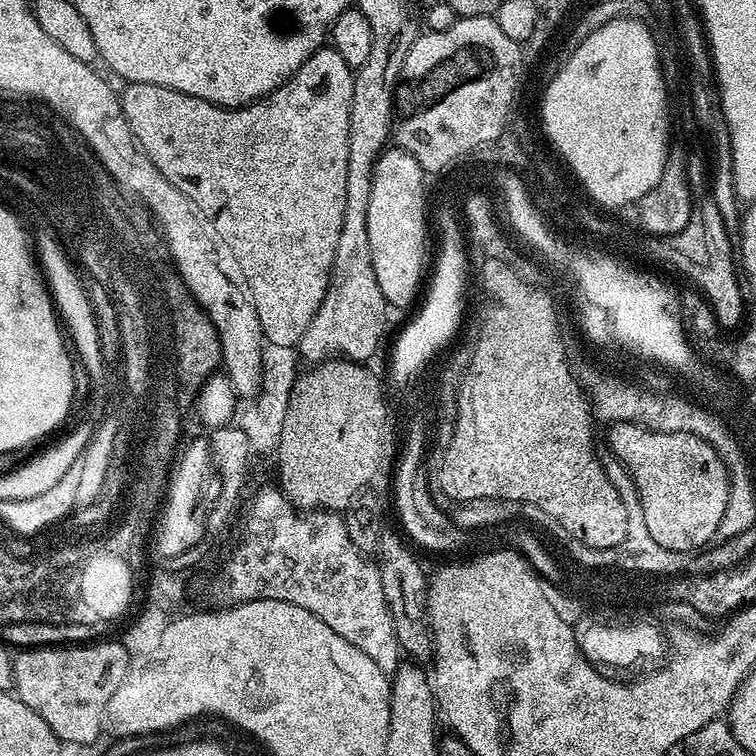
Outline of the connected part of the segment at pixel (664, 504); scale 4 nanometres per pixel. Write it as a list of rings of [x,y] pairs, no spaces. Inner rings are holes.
[[[657,432],[648,442],[644,442],[638,448],[638,452],[634,452],[634,472],[640,474],[640,482],[642,482],[642,490],[644,490],[644,496],[640,499],[642,510],[644,510],[644,516],[648,516],[647,526],[652,526],[651,537],[658,544],[664,542],[664,546],[668,544],[668,549],[672,551],[691,553],[699,551],[715,539],[718,524],[722,520],[722,514],[725,513],[728,493],[725,491],[724,469],[717,463],[716,456],[709,451],[709,444],[706,441],[700,439],[699,436],[694,435],[692,432]]]

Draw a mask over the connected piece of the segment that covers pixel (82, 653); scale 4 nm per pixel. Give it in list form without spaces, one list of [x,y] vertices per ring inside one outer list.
[[[108,639],[79,646],[43,646],[13,655],[14,695],[43,718],[63,743],[95,744],[101,739],[100,731],[105,731],[108,703],[129,669],[123,643]]]

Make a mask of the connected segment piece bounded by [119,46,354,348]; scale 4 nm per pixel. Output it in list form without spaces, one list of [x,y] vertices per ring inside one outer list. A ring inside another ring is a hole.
[[[322,46],[283,86],[243,108],[219,108],[202,98],[194,98],[190,94],[153,84],[128,84],[125,92],[119,93],[124,117],[140,149],[152,159],[154,166],[158,166],[162,175],[174,186],[178,186],[178,190],[182,190],[182,194],[186,194],[186,198],[190,198],[190,202],[198,206],[200,213],[208,217],[216,231],[217,241],[230,246],[234,258],[238,258],[238,266],[242,266],[242,274],[246,274],[246,286],[250,286],[254,310],[258,310],[258,322],[262,322],[267,343],[296,348],[302,334],[306,334],[306,326],[310,326],[318,306],[322,306],[322,298],[328,289],[334,249],[338,246],[338,234],[342,231],[342,214],[346,214],[346,158],[350,138],[350,106],[354,94],[353,79],[354,70],[348,65],[346,58],[342,58],[336,48]]]

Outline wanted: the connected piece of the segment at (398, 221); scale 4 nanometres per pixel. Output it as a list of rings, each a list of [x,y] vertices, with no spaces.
[[[399,146],[389,147],[376,160],[370,186],[370,206],[366,214],[366,226],[370,230],[370,258],[374,258],[378,287],[393,309],[408,308],[417,303],[416,291],[424,276],[426,205],[423,176],[417,167],[409,152]]]

